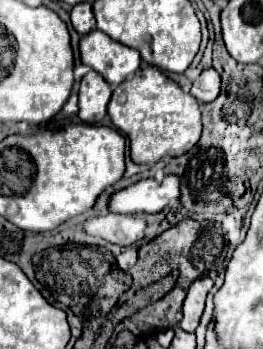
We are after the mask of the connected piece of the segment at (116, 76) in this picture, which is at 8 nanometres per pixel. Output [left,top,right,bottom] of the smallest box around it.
[80,29,140,89]

